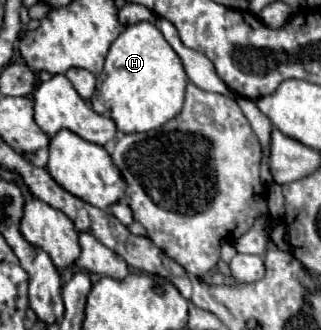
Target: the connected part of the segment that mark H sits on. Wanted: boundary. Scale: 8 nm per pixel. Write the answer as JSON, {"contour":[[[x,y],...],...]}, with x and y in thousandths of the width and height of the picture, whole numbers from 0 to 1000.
{"contour":[[[439,67],[396,79],[346,133],[308,255],[283,291],[283,327],[352,358],[377,400],[458,400],[564,339],[576,261],[583,230],[564,206],[564,176],[526,145],[483,73]]]}

